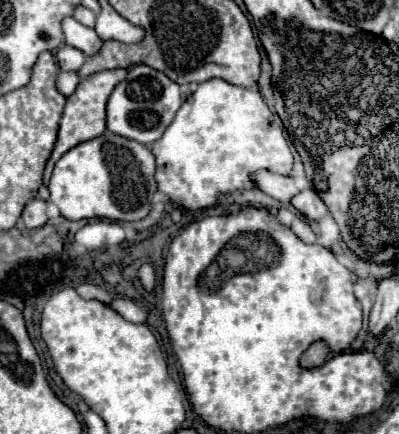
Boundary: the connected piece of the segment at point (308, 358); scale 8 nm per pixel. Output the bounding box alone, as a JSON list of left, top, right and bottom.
[300,341,330,369]

